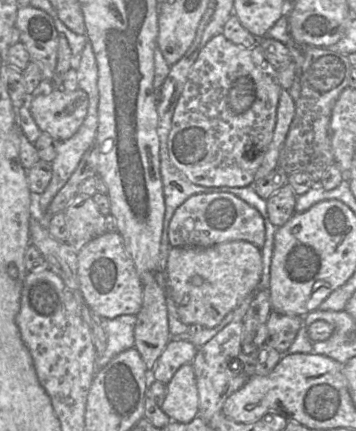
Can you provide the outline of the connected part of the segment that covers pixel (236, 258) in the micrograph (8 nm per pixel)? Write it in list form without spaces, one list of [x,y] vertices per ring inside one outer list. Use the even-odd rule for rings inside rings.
[[[230,241],[203,248],[171,247],[166,259],[166,281],[169,295],[174,301],[179,318],[188,325],[217,327],[224,318],[235,310],[245,299],[251,299],[261,281],[261,249],[247,241]]]

